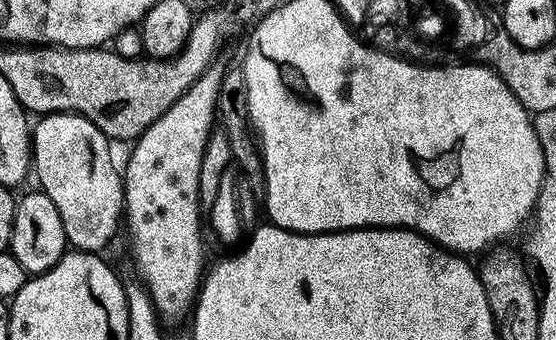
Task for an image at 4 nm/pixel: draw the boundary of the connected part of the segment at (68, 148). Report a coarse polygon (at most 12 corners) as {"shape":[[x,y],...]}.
{"shape":[[33,125],[39,191],[69,245],[103,253],[124,178],[102,130]]}

